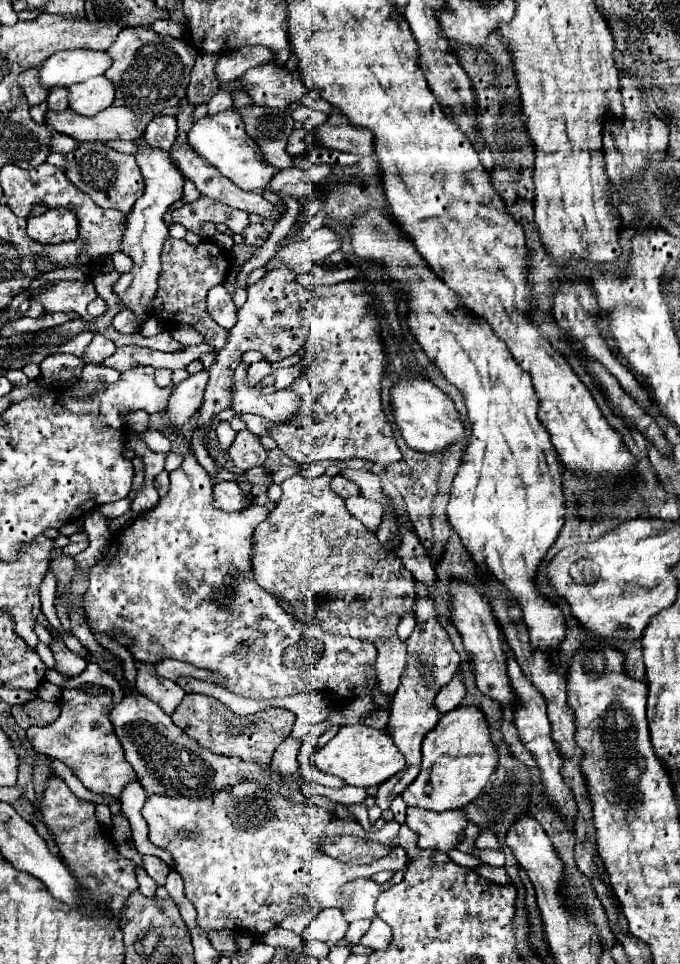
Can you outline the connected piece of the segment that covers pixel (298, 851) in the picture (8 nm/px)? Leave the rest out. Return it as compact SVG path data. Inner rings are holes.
M244 780L236 786L222 788L212 796L188 798L188 796L150 796L142 808L142 816L150 826L150 842L168 850L174 856L176 870L184 880L184 894L192 902L198 912L198 926L202 930L246 930L250 934L266 934L270 928L280 924L286 916L296 912L290 902L296 896L318 898L320 906L340 908L342 904L342 886L356 878L372 878L380 870L398 872L406 866L406 852L402 848L394 848L382 860L376 860L366 866L346 864L334 858L324 856L312 842L316 836L326 834L354 834L378 842L390 842L396 836L400 824L396 820L386 822L386 826L378 832L366 832L358 822L348 820L332 820L332 814L306 808L306 804L296 804L290 798L278 794L270 786L262 786L252 780ZM180 830L192 830L194 838L180 838Z

